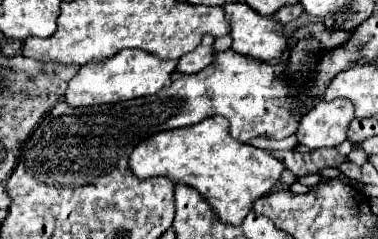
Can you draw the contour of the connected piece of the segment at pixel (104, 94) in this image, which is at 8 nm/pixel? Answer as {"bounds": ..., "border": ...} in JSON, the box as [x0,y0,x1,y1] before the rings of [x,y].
{"bounds":[66,49,176,107],"border":[[[122,49],[114,57],[102,63],[88,63],[80,67],[80,71],[72,77],[66,89],[66,103],[70,107],[84,105],[102,105],[102,103],[118,103],[134,97],[144,97],[160,91],[162,87],[170,87],[170,75],[176,69],[176,61],[162,61],[154,55],[146,55],[144,51]]]}

